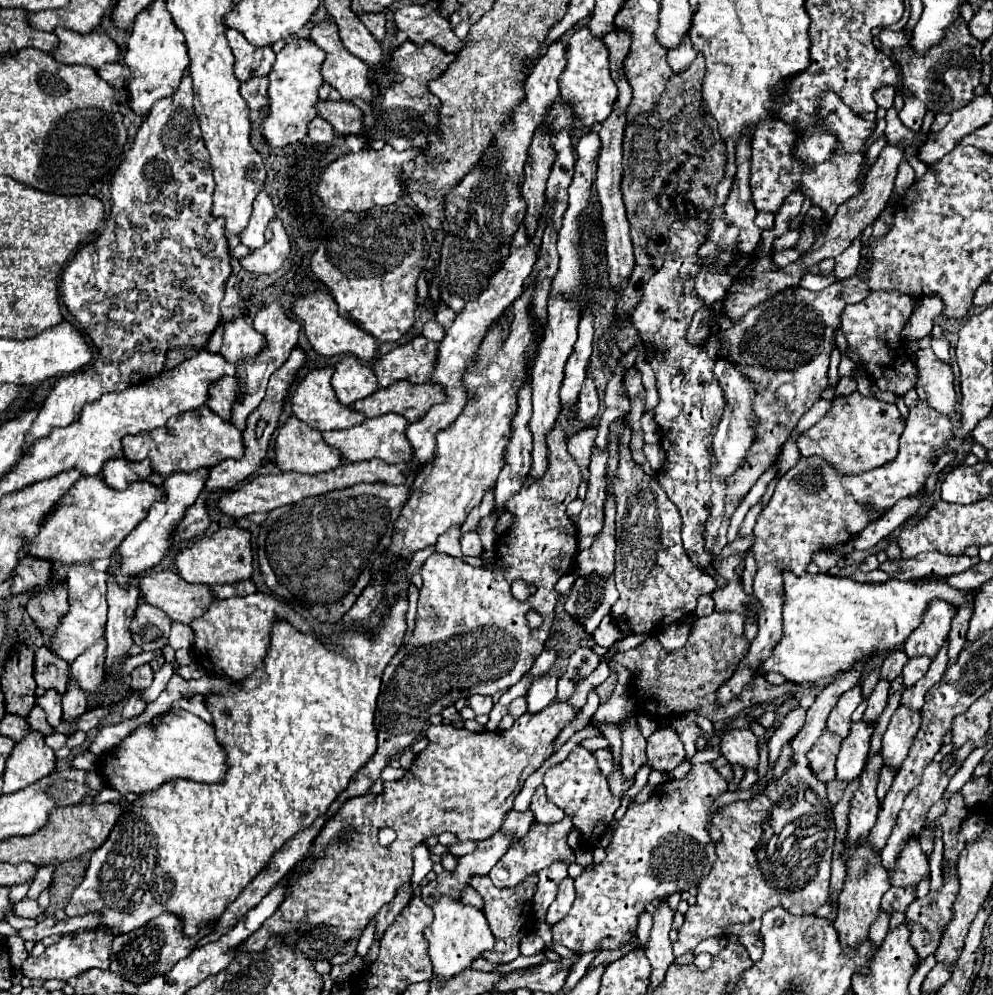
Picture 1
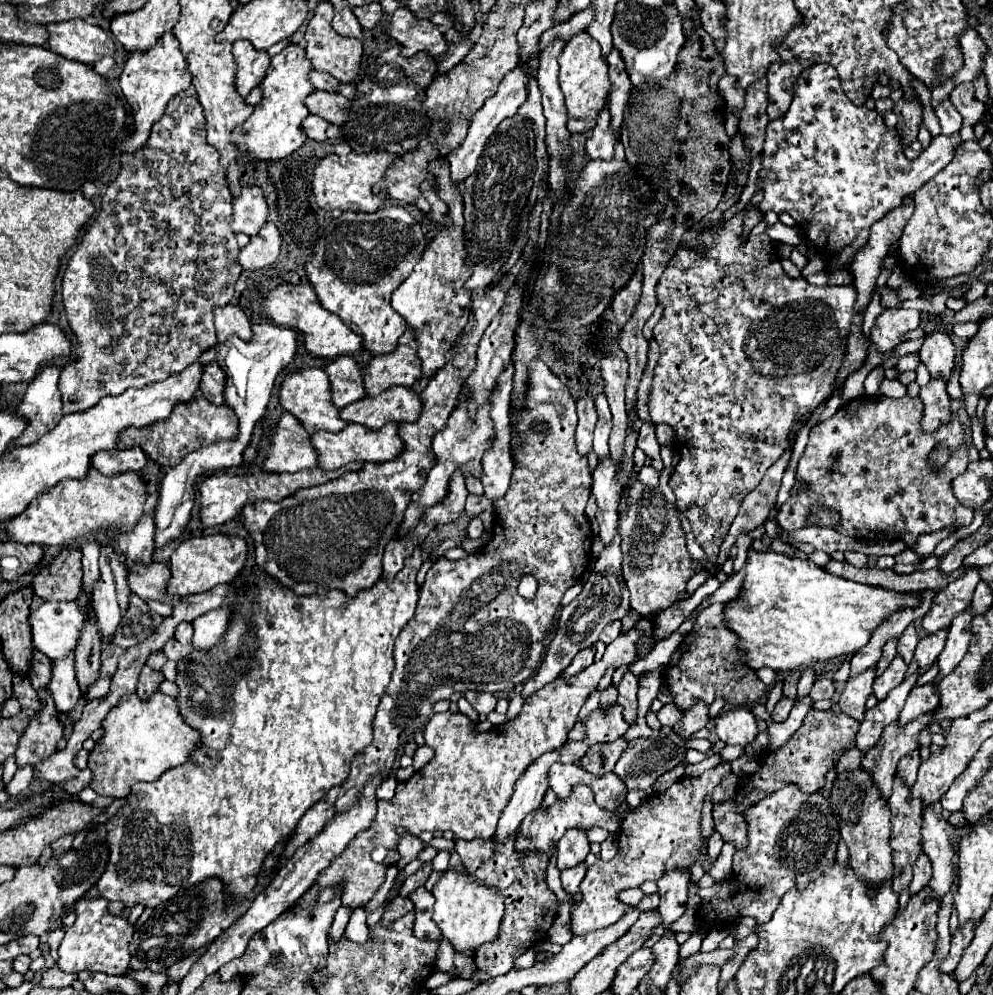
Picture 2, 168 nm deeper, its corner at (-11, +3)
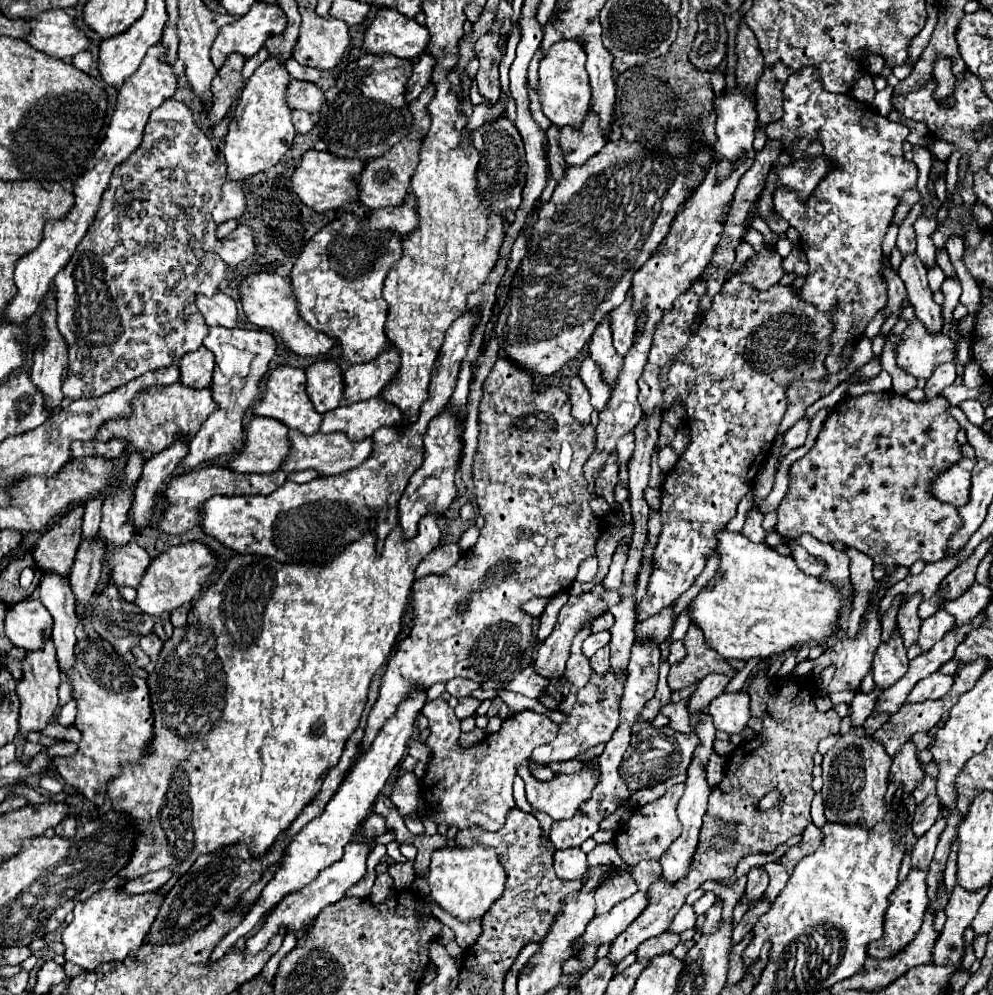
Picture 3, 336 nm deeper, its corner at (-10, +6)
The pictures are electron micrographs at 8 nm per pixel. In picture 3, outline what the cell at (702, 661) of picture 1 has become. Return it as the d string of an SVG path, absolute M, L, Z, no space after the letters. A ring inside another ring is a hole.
M694 624L686 632L684 646L688 652L686 658L680 664L670 666L670 672L668 672L668 686L672 690L686 688L692 682L702 680L706 674L712 674L712 672L720 672L726 676L736 674L736 670L732 666L728 666L724 662L724 658L718 656L718 652L712 652L712 648L706 646L704 634Z

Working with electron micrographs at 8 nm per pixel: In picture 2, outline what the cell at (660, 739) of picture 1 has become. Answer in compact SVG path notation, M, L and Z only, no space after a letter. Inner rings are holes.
M695 703L691 709L685 711L685 717L673 727L673 733L677 733L683 739L689 739L693 733L703 729L709 721L707 717L707 705L705 703Z

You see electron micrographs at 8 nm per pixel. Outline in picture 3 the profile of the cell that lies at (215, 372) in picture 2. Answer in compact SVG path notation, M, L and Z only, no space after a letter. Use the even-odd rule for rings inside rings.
M198 348L188 356L182 356L178 362L180 382L188 388L208 388L214 372L214 356L208 348Z

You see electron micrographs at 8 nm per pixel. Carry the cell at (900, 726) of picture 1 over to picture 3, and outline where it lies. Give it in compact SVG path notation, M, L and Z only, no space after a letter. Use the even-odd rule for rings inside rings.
M934 672L928 678L920 680L914 690L910 692L910 702L924 702L924 700L938 700L942 698L954 684L954 676L946 676L942 672Z

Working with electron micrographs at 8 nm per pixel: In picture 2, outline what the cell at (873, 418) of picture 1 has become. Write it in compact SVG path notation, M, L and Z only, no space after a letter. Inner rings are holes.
M861 395L849 403L843 403L839 411L827 421L817 423L809 433L807 449L801 455L797 465L797 477L809 483L809 491L799 491L795 499L787 499L781 505L777 515L781 529L795 531L805 527L805 517L809 515L811 511L809 507L813 503L821 503L823 507L829 507L841 513L841 523L837 531L841 531L843 535L877 541L877 543L901 539L907 543L907 547L911 547L921 533L933 533L949 525L955 525L955 527L969 525L973 521L973 509L961 505L955 499L951 489L951 481L957 475L961 475L969 463L965 441L963 441L963 425L953 415L949 427L945 425L943 431L939 431L937 435L927 435L919 427L921 413L923 413L921 401L911 399L907 395L901 399L891 399L885 395L879 395L879 397ZM937 443L949 447L953 453L947 465L939 473L933 473L927 463L927 457Z

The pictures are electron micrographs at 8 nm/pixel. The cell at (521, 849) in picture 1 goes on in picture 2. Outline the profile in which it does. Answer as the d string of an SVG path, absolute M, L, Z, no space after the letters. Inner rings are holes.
M577 785L573 789L573 793L569 795L569 799L557 801L549 809L537 809L535 813L525 817L521 831L519 831L521 835L517 835L517 839L515 839L515 849L519 853L545 853L547 857L551 857L553 847L557 845L561 835L565 835L565 831L569 831L569 829L591 829L591 827L603 827L603 829L613 833L619 829L619 815L597 807L591 789L587 785Z

